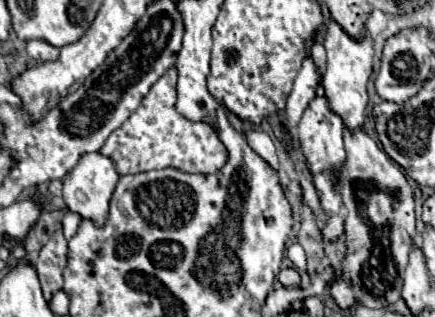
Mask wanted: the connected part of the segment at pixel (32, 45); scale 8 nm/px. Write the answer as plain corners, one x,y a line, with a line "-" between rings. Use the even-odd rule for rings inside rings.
28,41
28,55
36,61
56,61
60,55
58,47
52,47
50,43
44,41

